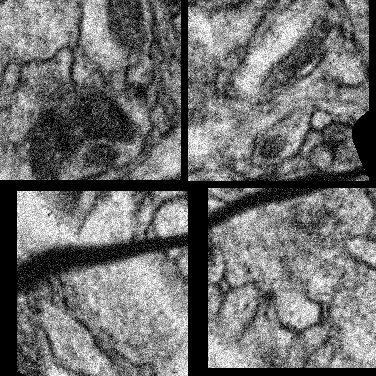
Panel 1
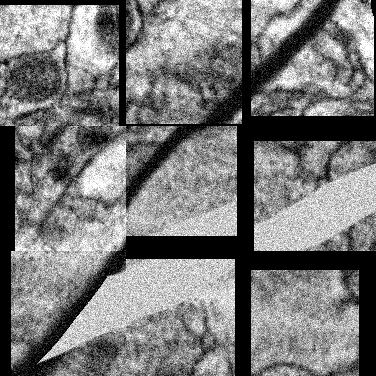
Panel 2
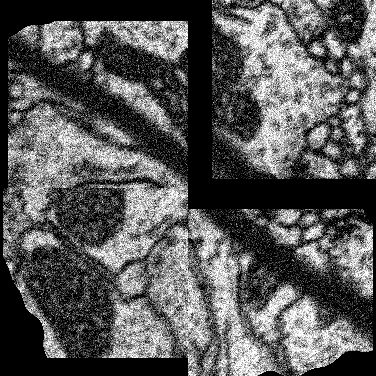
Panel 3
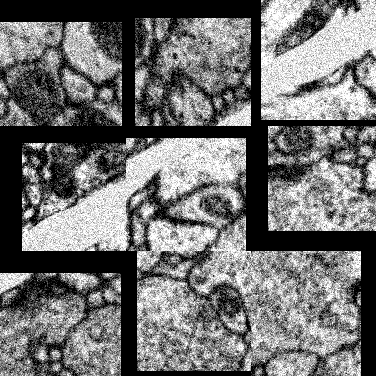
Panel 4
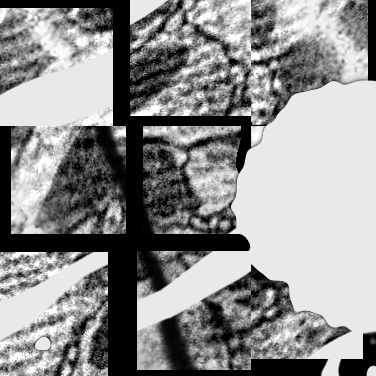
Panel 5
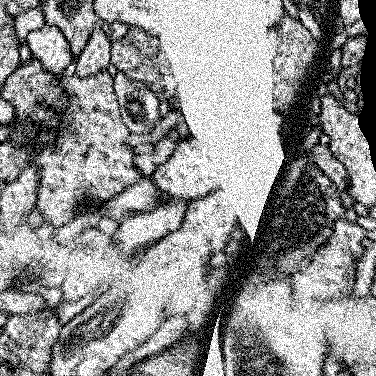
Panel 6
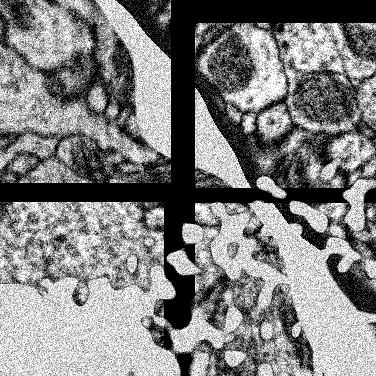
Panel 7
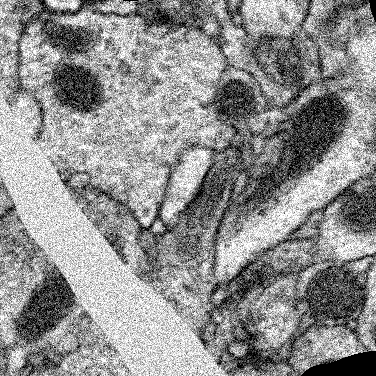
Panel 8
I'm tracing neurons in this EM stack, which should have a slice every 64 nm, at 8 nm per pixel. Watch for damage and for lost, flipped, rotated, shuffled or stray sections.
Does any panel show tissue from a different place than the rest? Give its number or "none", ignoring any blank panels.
3

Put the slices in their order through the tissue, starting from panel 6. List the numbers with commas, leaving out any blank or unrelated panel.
6, 1, 4, 2, 7, 8, 5

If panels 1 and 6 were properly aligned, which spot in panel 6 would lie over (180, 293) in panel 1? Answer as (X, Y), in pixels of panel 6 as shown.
(145, 71)

